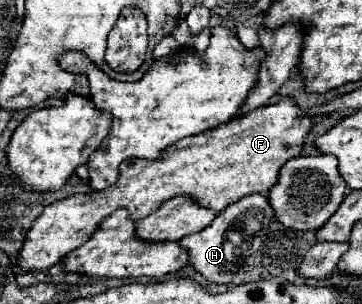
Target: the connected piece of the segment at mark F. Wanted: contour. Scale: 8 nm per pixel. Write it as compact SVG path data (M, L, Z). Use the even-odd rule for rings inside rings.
M292 96L276 104L260 106L240 118L232 118L212 130L188 136L170 146L164 158L130 158L120 164L118 182L106 190L74 194L50 204L36 220L24 250L20 250L22 270L46 270L58 264L68 252L82 246L116 208L126 208L132 220L152 214L168 198L190 194L210 210L224 210L232 202L256 192L268 192L278 182L280 168L294 156L300 156L304 140L314 126L314 118L300 112Z

